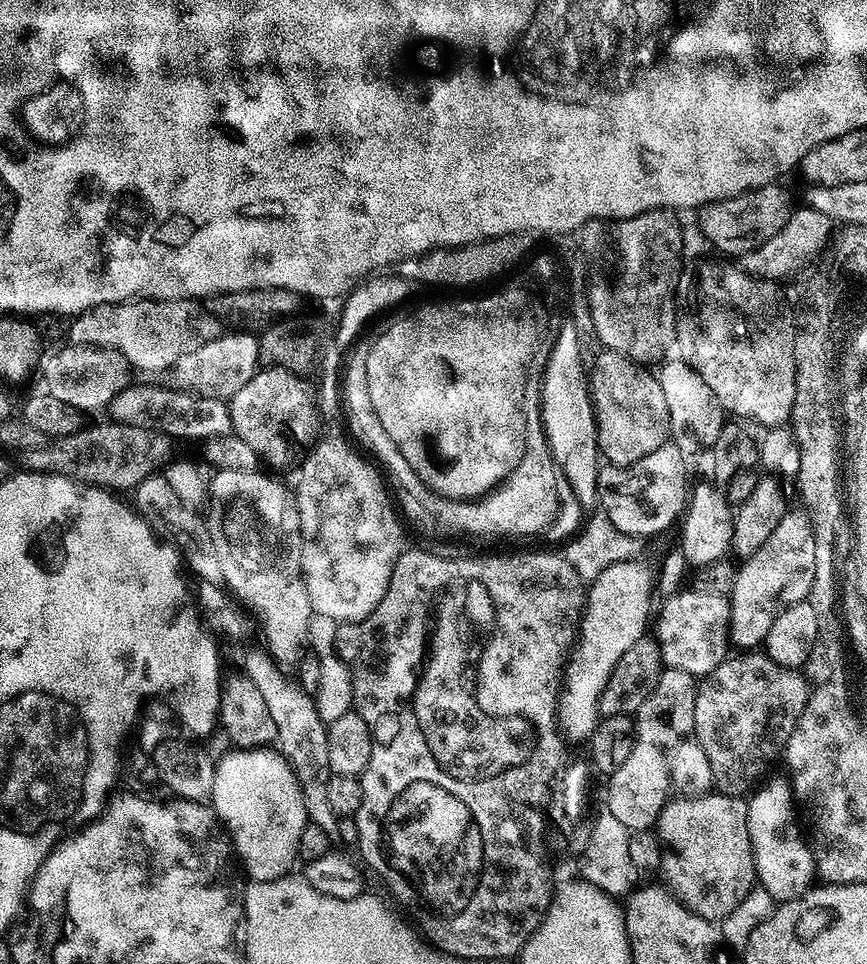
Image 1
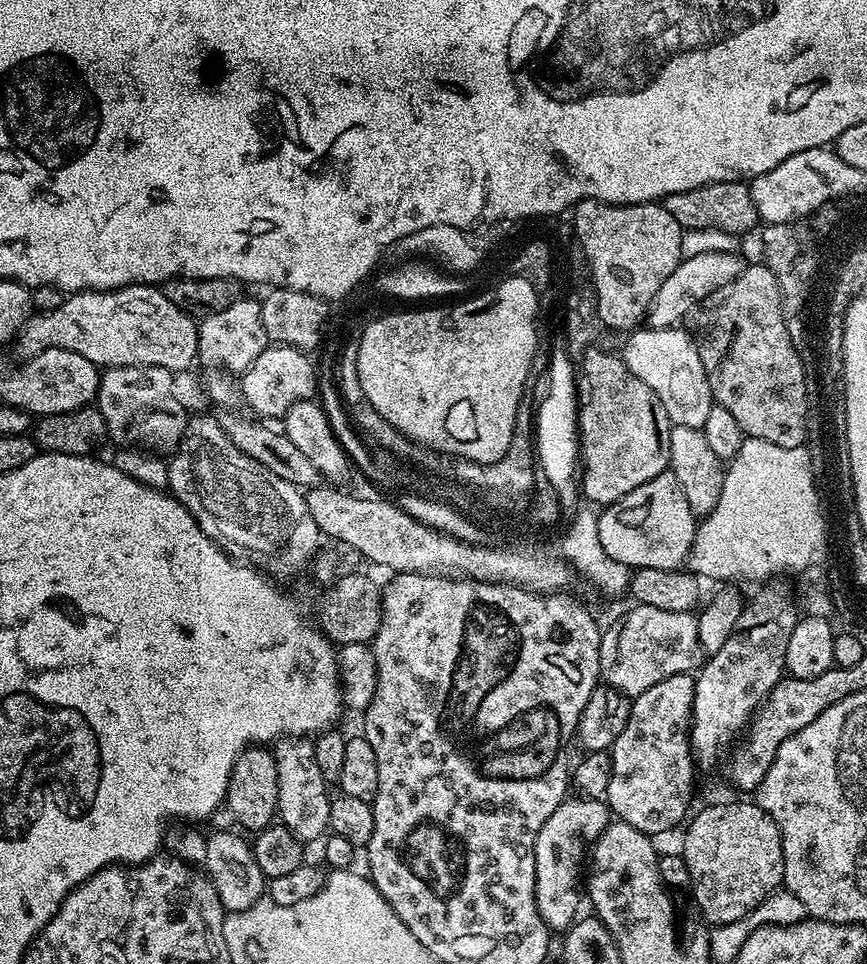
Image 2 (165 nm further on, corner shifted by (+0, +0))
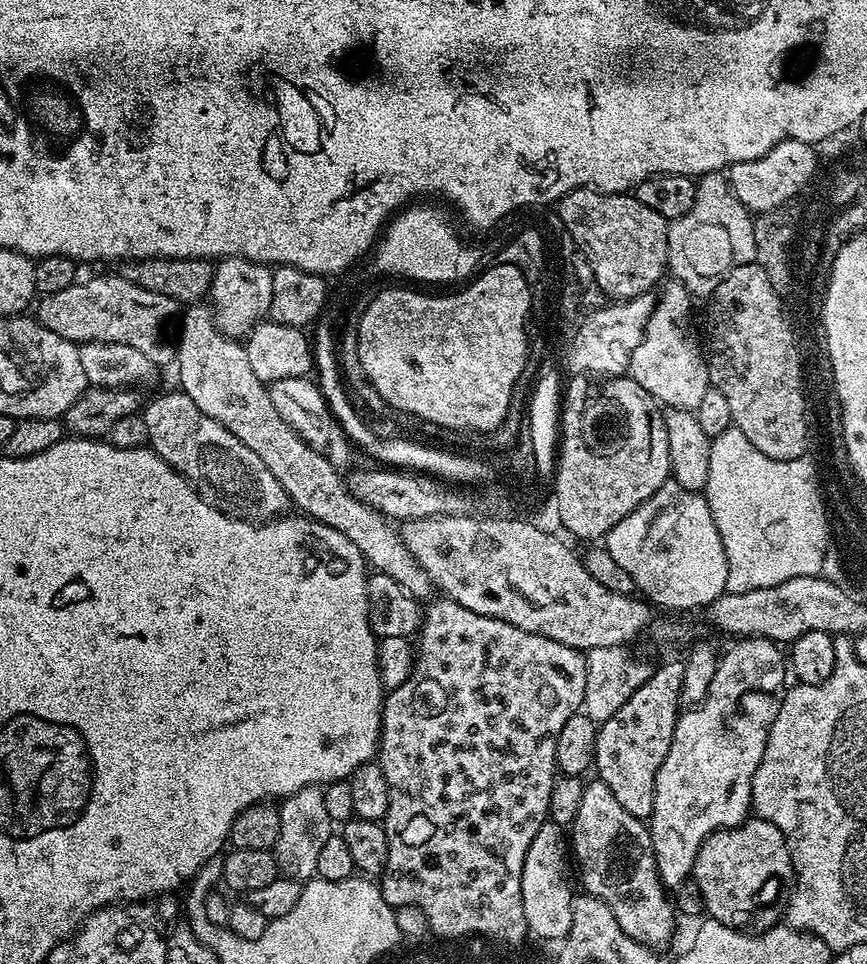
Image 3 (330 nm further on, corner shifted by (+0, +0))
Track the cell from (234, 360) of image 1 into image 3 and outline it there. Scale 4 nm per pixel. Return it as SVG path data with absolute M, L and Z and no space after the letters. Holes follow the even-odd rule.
M241 256L223 257L215 265L210 307L214 313L216 329L223 336L247 337L248 333L267 317L270 310L270 294L274 294L272 274L273 269L269 265L259 264Z

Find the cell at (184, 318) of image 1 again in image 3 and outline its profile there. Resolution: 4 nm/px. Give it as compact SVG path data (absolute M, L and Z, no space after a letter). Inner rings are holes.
M112 274L96 276L85 284L77 282L39 302L40 305L35 305L35 319L46 326L46 330L54 330L54 334L66 338L71 344L121 343L134 346L157 366L173 363L174 348L168 345L167 340L168 323L172 315L178 312L178 305L162 294L154 294L123 280L118 274Z

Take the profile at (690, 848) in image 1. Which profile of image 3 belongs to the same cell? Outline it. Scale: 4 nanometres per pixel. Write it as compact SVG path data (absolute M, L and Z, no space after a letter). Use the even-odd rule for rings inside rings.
M749 818L737 828L719 828L710 834L698 850L691 875L698 890L702 890L705 913L745 934L759 934L781 923L795 878L782 830L759 818Z

